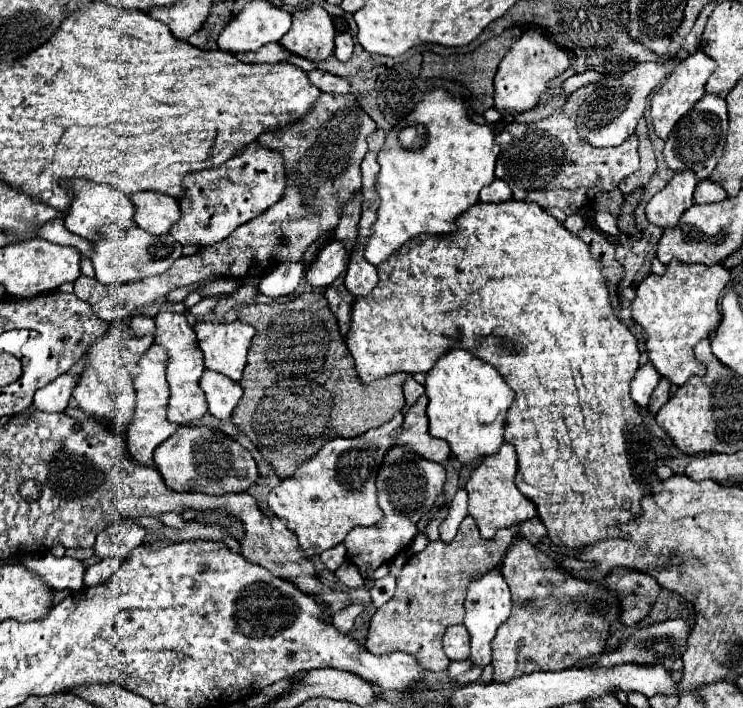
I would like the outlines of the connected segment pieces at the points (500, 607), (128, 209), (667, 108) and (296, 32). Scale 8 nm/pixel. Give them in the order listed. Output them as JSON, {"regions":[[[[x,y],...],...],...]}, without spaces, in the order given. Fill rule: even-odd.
{"regions":[[[[498,567],[492,569],[490,573],[486,573],[482,579],[476,579],[474,583],[470,583],[464,607],[466,607],[464,625],[466,625],[466,629],[470,633],[470,647],[472,647],[470,661],[478,663],[480,667],[486,667],[492,661],[492,645],[490,643],[492,643],[498,627],[502,625],[502,621],[508,619],[510,609],[512,609],[510,589],[506,587],[506,581],[504,581]]],[[[64,179],[62,181],[64,187],[70,189],[70,193],[74,195],[72,201],[70,201],[70,207],[68,207],[68,213],[66,213],[66,227],[84,237],[84,239],[98,239],[98,227],[102,225],[110,225],[110,223],[116,223],[120,227],[130,227],[134,225],[134,205],[130,203],[130,199],[126,195],[122,195],[120,191],[116,191],[114,187],[110,185],[98,185],[98,183],[92,183],[92,181],[86,181],[86,179]]],[[[696,51],[690,57],[686,57],[674,71],[672,75],[666,77],[666,83],[656,91],[654,99],[652,99],[652,123],[654,123],[654,133],[660,139],[666,139],[668,133],[672,131],[672,127],[676,125],[676,121],[706,93],[704,85],[708,81],[708,77],[712,75],[712,71],[716,69],[716,61],[706,57],[704,51]]],[[[312,5],[292,13],[292,27],[280,39],[280,45],[298,57],[324,61],[334,53],[334,35],[330,15],[320,5]]]]}

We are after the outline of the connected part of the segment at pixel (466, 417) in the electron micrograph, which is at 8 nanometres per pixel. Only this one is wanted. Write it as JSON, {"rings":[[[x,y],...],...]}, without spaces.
{"rings":[[[464,349],[450,351],[426,373],[426,395],[430,399],[426,409],[430,435],[444,439],[462,465],[476,465],[484,457],[498,453],[504,443],[504,419],[514,391],[490,363]]]}

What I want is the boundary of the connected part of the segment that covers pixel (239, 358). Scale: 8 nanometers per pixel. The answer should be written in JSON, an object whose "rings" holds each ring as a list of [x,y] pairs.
{"rings":[[[198,321],[194,325],[196,343],[204,355],[204,367],[240,381],[246,367],[250,341],[256,333],[254,327],[242,321],[210,323]]]}

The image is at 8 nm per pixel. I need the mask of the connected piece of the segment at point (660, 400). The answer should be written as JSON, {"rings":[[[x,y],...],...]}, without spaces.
{"rings":[[[662,377],[660,383],[658,383],[658,387],[656,387],[654,393],[652,393],[652,401],[650,401],[650,407],[648,407],[652,415],[656,415],[658,409],[670,399],[670,387],[672,387],[672,383]]]}

